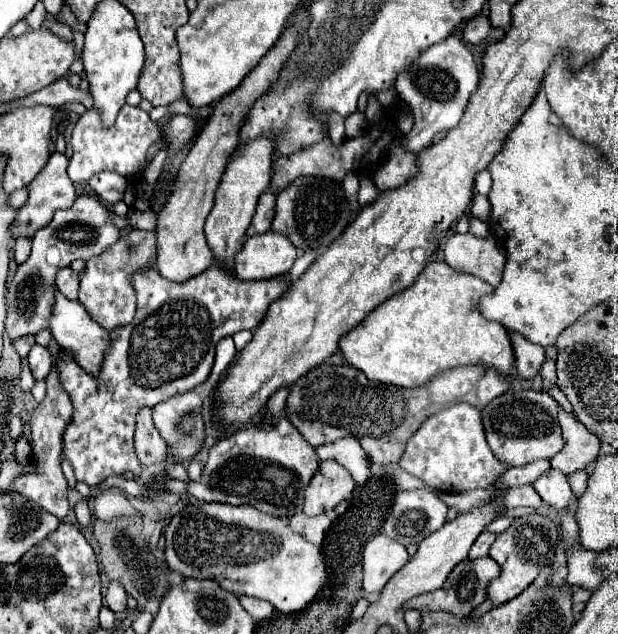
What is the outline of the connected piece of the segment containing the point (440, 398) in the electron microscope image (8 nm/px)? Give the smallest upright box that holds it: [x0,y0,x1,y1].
[287,365,509,465]

